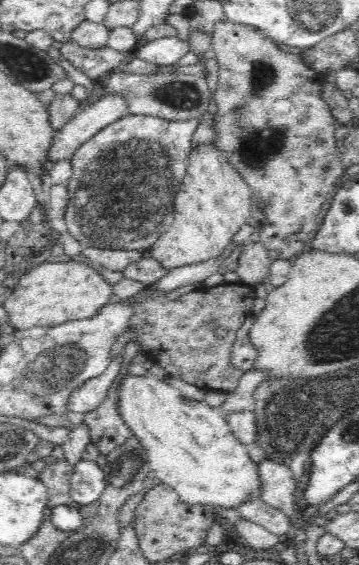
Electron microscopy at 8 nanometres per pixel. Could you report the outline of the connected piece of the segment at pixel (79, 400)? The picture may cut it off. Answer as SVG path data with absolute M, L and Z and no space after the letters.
M120 355L111 359L111 363L105 373L89 379L81 387L78 387L70 395L70 399L67 400L68 411L86 414L97 409L97 406L100 406L107 397L109 389L111 389L120 372L124 361L123 356Z

